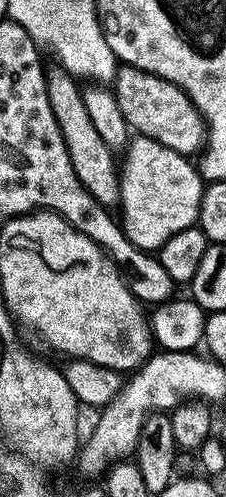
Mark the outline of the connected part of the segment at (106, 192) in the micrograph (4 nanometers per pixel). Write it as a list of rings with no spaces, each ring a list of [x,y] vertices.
[[[62,68],[48,69],[46,75],[49,108],[53,108],[57,128],[61,128],[61,136],[65,140],[65,148],[69,152],[73,172],[77,172],[77,180],[85,184],[85,188],[102,206],[118,207],[120,171],[117,167],[117,158],[111,155],[114,154],[113,147],[105,144],[105,139],[97,133],[97,127],[93,125],[93,120],[89,117],[80,83]]]

